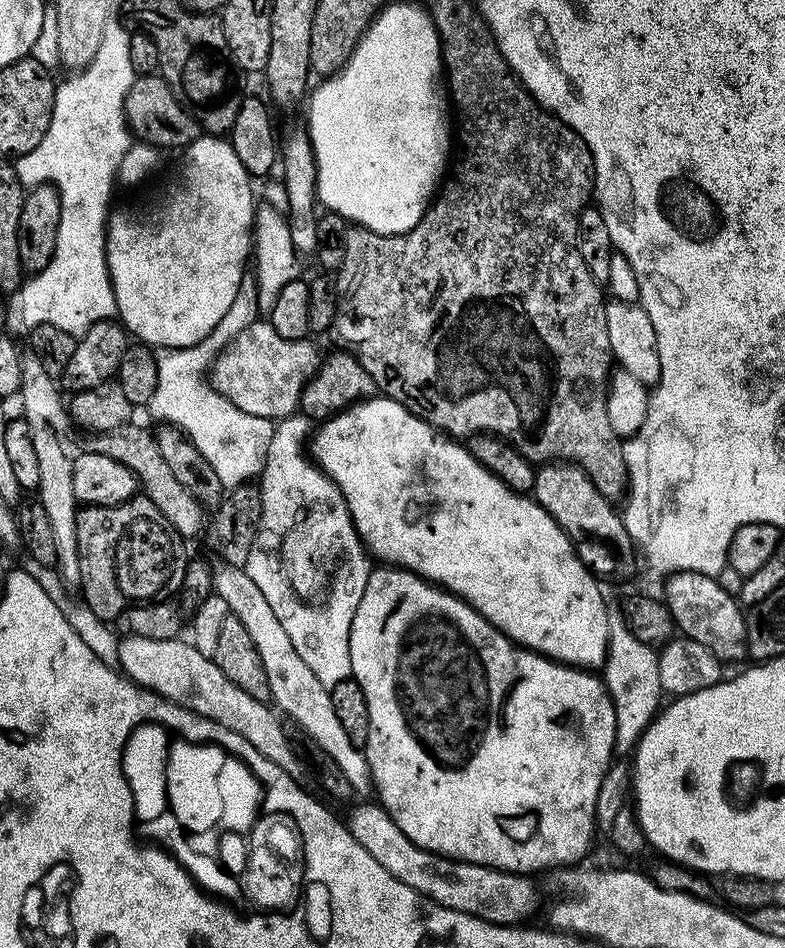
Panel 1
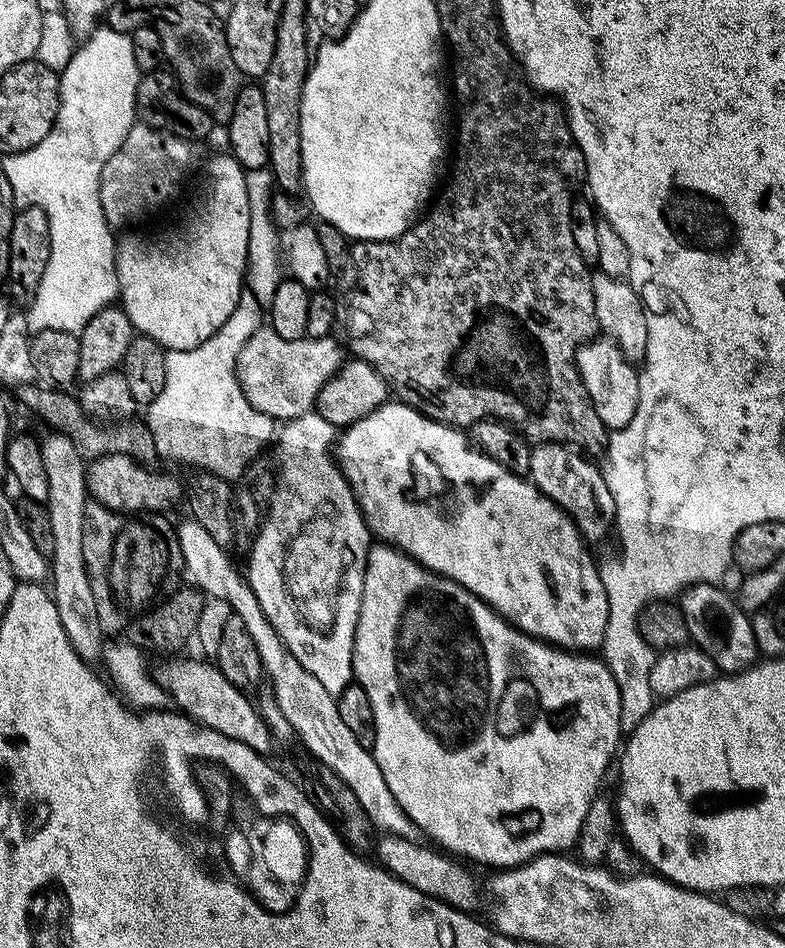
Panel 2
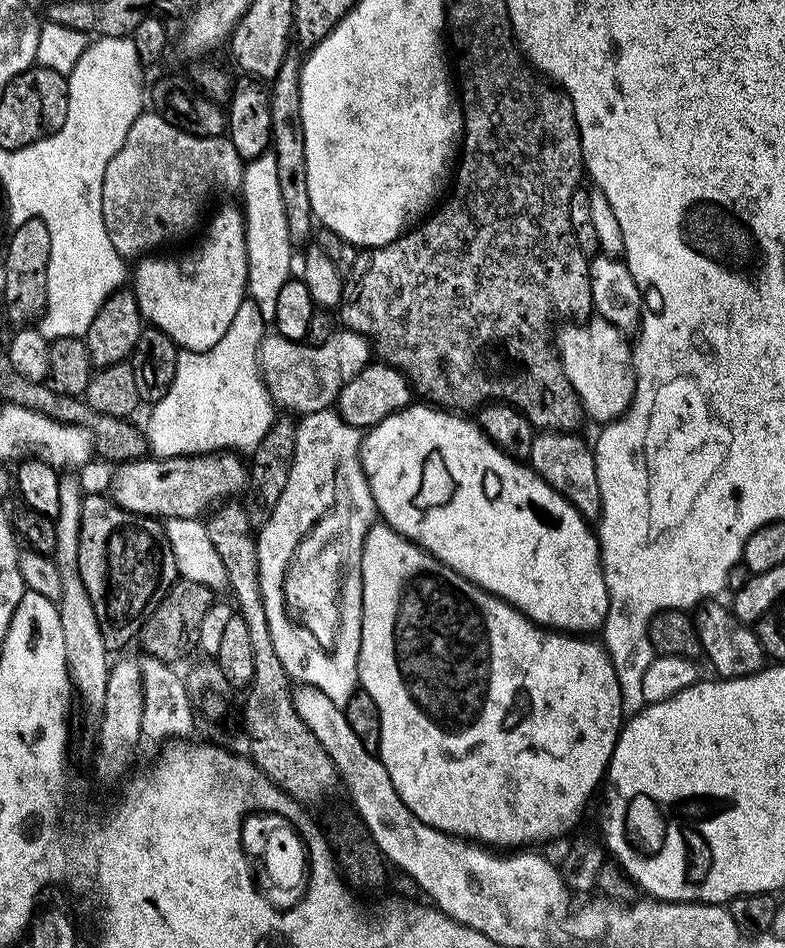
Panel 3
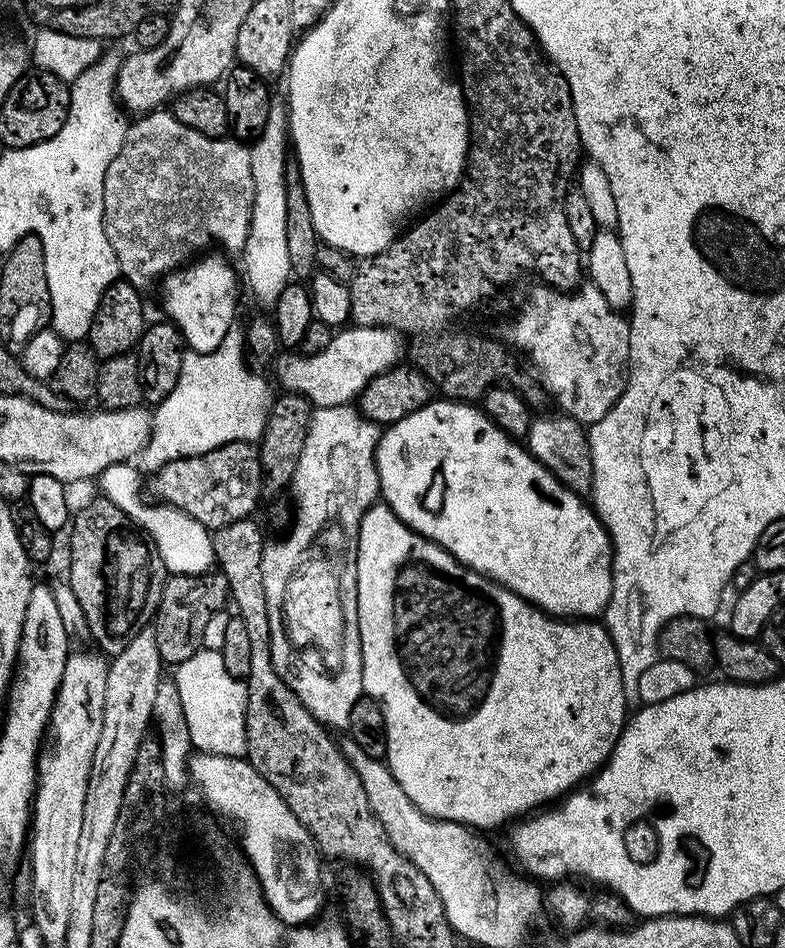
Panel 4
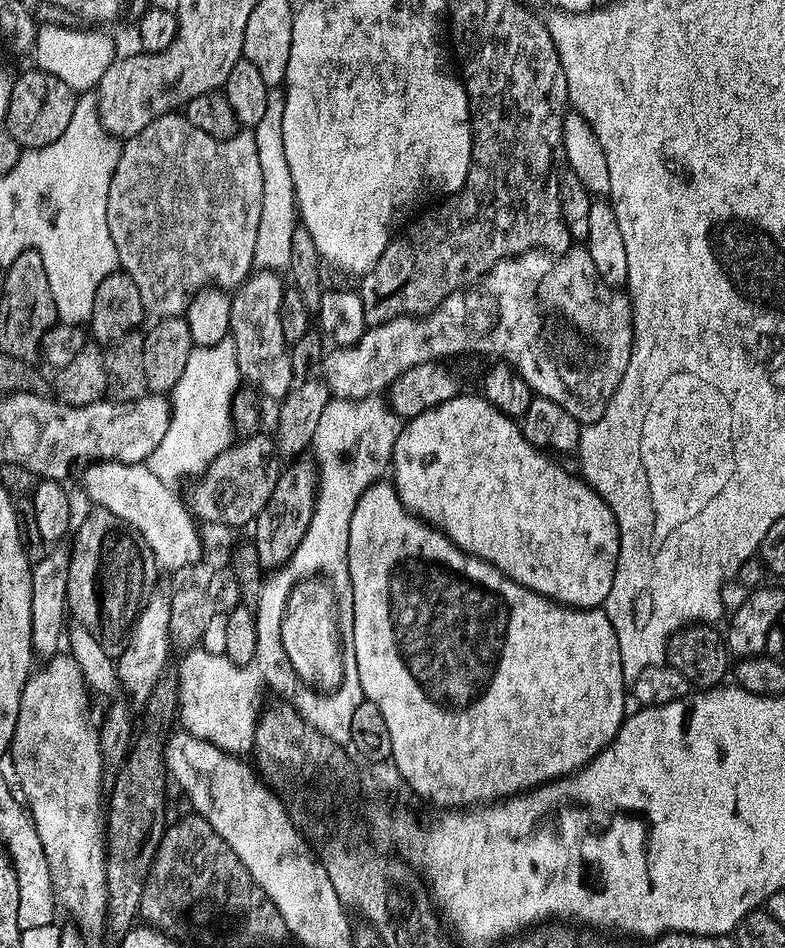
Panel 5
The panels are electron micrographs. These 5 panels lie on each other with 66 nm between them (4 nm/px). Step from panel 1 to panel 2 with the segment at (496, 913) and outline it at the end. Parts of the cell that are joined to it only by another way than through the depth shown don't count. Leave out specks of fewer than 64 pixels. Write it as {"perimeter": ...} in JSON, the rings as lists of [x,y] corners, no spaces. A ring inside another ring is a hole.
{"perimeter":[[[384,834],[375,841],[374,852],[380,855],[379,863],[402,883],[414,886],[414,890],[418,890],[424,896],[433,896],[434,899],[442,901],[443,904],[449,904],[452,908],[458,908],[469,914],[475,913],[480,892],[482,896],[482,888],[481,885],[480,888],[476,885],[475,878],[463,868],[465,865],[443,854],[435,847],[422,848],[419,844],[416,840]]]}

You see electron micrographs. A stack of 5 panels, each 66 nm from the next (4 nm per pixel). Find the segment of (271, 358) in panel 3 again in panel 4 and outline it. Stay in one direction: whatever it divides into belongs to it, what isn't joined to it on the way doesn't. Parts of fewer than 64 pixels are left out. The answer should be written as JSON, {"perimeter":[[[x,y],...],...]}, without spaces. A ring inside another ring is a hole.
{"perimeter":[[[344,326],[333,335],[330,346],[318,354],[284,354],[288,356],[277,359],[276,376],[285,393],[304,396],[313,409],[351,405],[374,377],[401,363],[400,340],[401,333],[390,328]]]}

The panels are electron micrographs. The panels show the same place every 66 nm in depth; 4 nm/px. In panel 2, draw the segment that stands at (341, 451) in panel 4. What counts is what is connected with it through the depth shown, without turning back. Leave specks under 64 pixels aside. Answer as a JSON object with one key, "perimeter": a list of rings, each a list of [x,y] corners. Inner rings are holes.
{"perimeter":[[[313,410],[299,415],[298,418],[285,421],[281,428],[278,438],[278,462],[276,461],[278,467],[276,491],[273,492],[266,509],[266,519],[261,523],[252,542],[250,549],[252,557],[248,560],[246,579],[254,590],[266,618],[270,618],[290,654],[294,654],[294,658],[298,658],[298,662],[302,662],[302,666],[306,666],[306,670],[310,670],[310,674],[314,674],[314,678],[318,678],[318,682],[322,682],[322,686],[326,686],[326,690],[330,690],[330,694],[337,697],[354,680],[352,647],[356,637],[358,614],[362,606],[364,578],[344,576],[346,586],[342,592],[336,628],[330,636],[316,636],[312,632],[306,632],[306,628],[290,612],[290,604],[282,590],[278,572],[280,572],[282,552],[288,548],[288,544],[294,548],[296,540],[300,538],[298,536],[300,528],[310,518],[314,518],[320,512],[320,508],[324,510],[324,504],[320,506],[320,502],[332,502],[332,506],[340,504],[340,508],[346,510],[360,506],[360,503],[356,501],[356,493],[348,485],[348,480],[333,454],[336,429],[332,423]]]}

